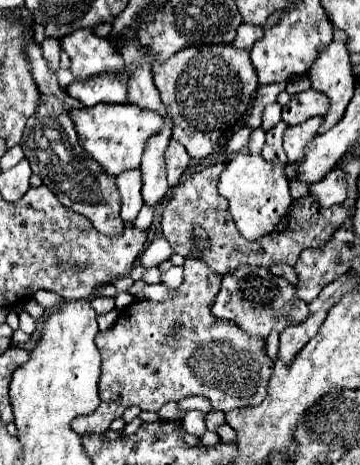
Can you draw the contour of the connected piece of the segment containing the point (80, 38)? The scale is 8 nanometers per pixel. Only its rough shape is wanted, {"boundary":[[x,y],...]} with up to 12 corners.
{"boundary":[[85,29],[63,37],[75,79],[121,71],[121,53]]}

